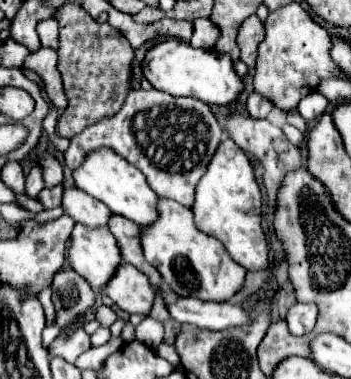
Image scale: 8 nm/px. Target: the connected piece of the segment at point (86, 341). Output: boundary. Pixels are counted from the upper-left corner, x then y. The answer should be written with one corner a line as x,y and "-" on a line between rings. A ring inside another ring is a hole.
80,329
80,331
74,331
70,337
64,337
64,335
56,337
50,349
56,357
62,357
68,363
74,363
84,351
92,349
92,343
90,343
90,335
84,329

